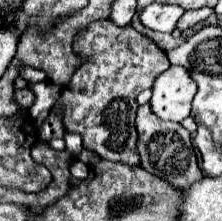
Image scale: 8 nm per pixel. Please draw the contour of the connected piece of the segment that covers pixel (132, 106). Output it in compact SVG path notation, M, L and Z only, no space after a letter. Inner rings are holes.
M110 18L86 24L74 36L74 52L82 60L72 80L62 90L56 110L62 110L66 132L80 134L84 148L96 152L100 158L138 164L136 152L136 96L154 86L154 80L170 66L166 52L162 52L150 38L128 26L116 26Z

